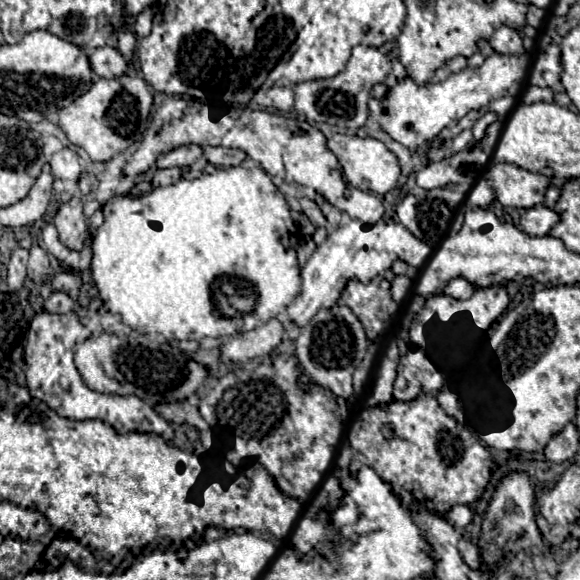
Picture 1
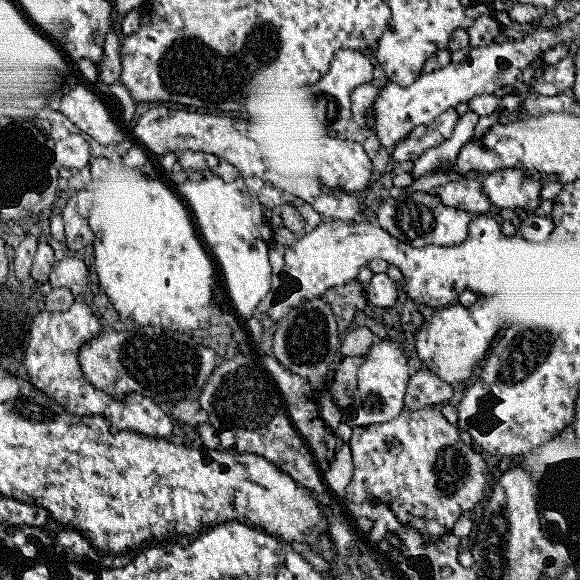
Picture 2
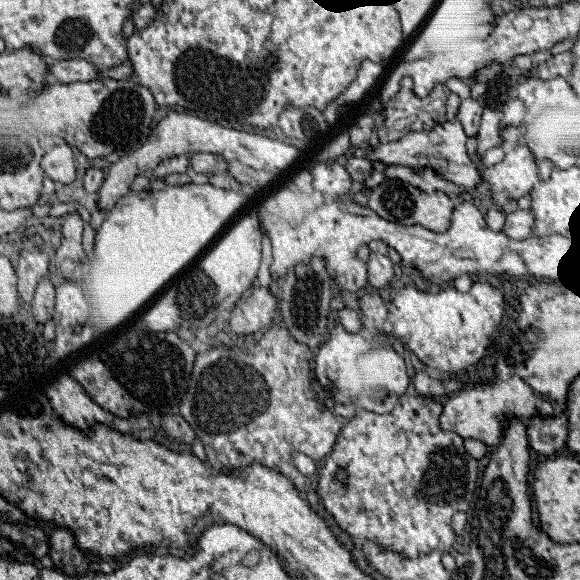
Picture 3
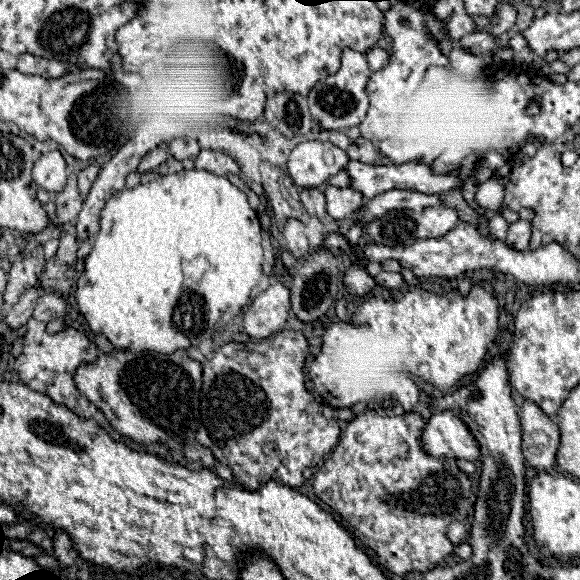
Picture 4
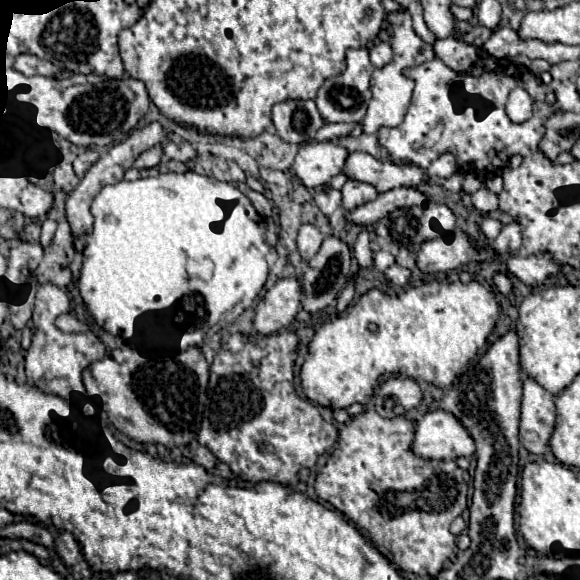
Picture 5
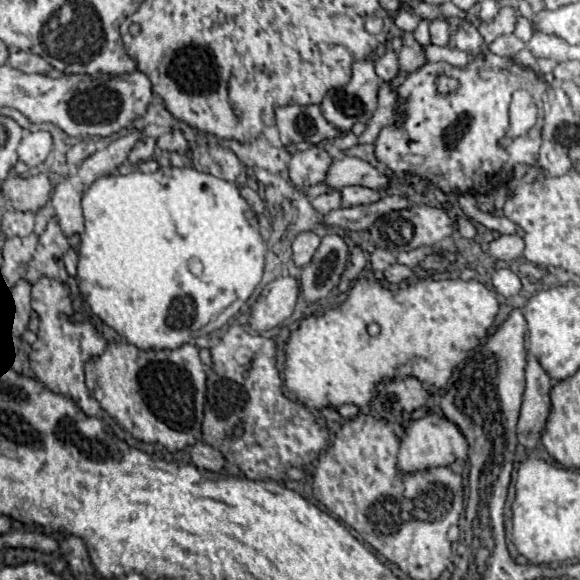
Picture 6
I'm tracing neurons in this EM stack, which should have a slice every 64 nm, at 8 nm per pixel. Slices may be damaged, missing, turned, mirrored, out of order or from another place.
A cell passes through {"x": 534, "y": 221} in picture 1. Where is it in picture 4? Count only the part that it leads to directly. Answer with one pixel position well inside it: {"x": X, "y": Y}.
{"x": 519, "y": 235}

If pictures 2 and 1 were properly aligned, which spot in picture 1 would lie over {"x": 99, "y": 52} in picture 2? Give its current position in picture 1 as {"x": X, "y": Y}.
{"x": 115, "y": 45}

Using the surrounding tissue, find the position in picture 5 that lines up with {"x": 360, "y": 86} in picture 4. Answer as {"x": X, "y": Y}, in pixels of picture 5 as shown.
{"x": 365, "y": 82}

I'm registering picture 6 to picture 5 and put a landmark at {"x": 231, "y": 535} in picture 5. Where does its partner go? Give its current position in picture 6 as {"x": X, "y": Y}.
{"x": 234, "y": 527}

